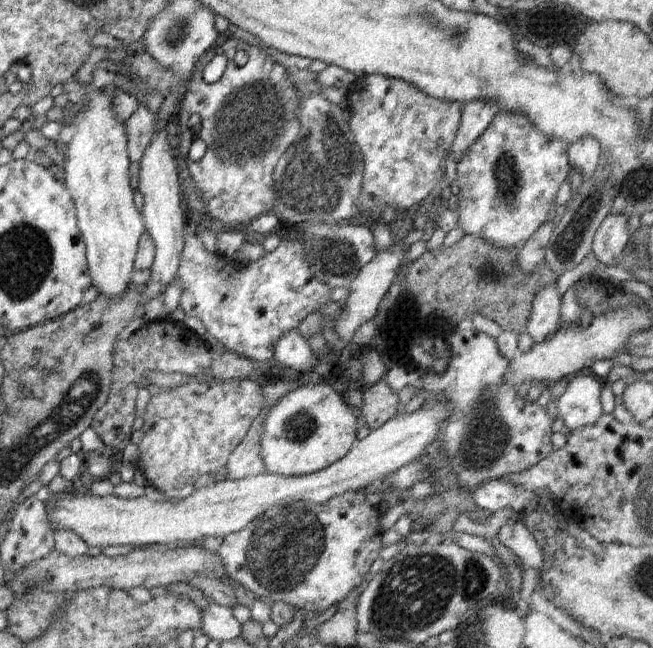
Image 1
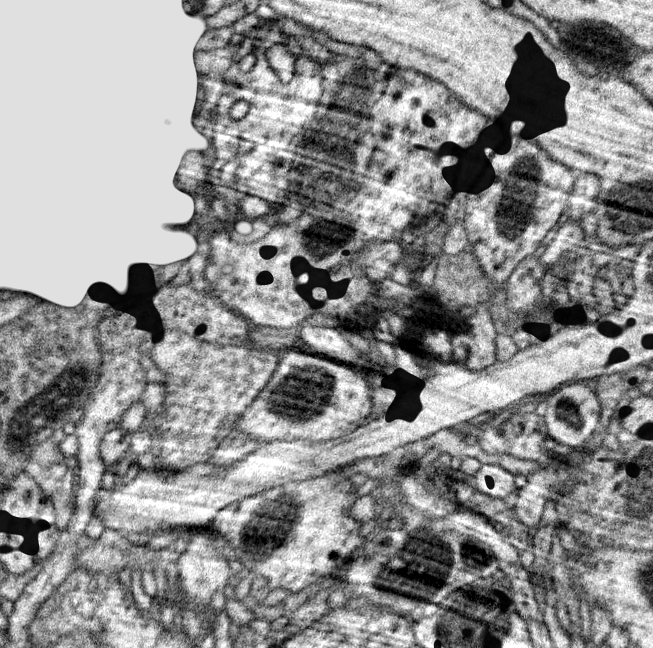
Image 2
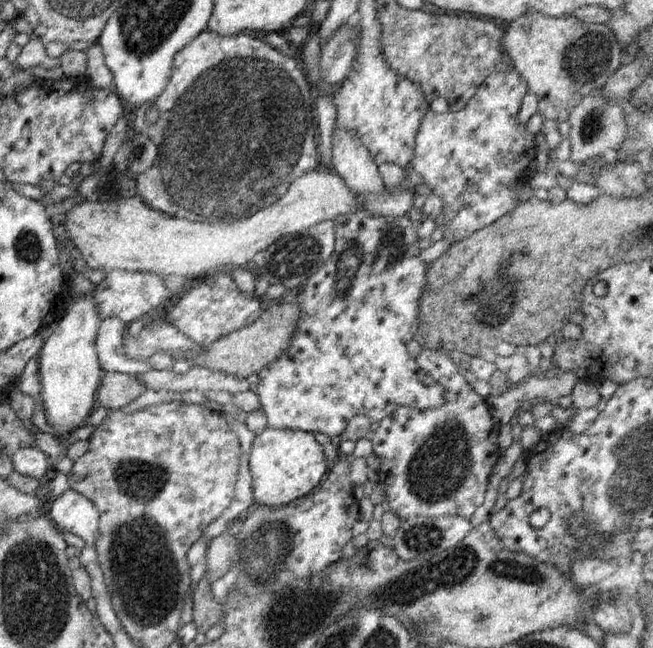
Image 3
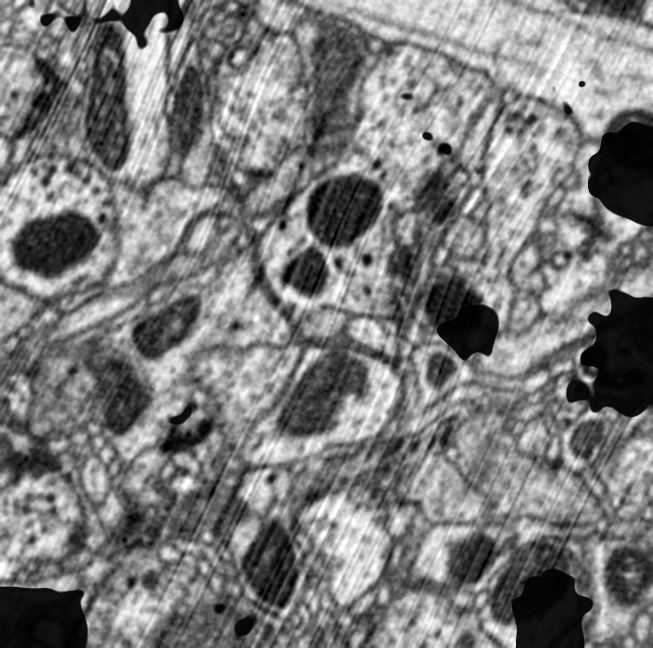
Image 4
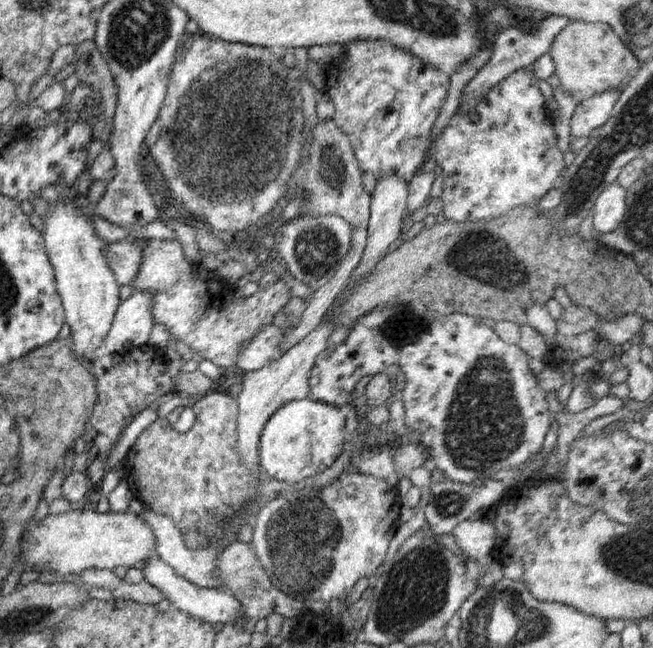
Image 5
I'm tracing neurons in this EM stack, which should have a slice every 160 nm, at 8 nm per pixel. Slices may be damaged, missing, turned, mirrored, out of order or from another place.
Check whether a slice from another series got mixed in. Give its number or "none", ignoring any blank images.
none

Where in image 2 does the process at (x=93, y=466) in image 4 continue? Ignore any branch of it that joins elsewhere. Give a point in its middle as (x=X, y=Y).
(x=60, y=484)

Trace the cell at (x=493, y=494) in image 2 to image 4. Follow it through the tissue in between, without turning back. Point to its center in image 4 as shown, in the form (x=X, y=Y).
(x=534, y=440)

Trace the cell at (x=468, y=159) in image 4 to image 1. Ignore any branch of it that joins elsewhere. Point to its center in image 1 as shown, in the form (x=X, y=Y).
(x=476, y=116)

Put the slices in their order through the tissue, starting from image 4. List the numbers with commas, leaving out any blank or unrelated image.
4, 2, 1, 5, 3

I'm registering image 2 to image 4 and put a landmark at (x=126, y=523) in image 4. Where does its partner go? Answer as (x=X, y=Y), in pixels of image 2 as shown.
(x=86, y=522)

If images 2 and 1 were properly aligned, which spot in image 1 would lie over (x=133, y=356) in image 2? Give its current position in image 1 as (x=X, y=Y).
(x=132, y=383)

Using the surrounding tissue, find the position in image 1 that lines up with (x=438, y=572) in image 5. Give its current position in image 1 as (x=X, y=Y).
(x=435, y=581)

